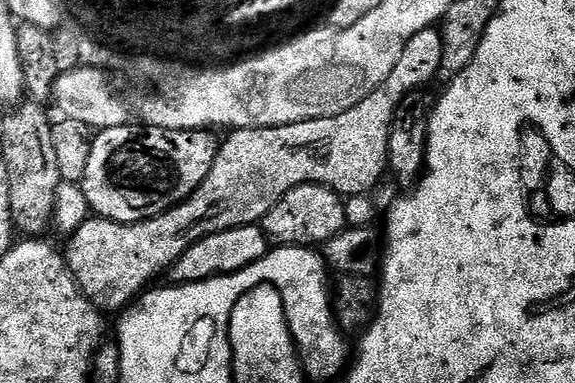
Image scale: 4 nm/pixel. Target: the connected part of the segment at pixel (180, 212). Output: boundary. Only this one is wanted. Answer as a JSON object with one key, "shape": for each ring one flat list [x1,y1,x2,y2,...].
{"shape":[[436,27,427,30,419,30,419,34,415,34,415,38,411,38,411,42,407,42,407,46,403,46,403,55,399,57,399,62,395,62,395,70,391,70,391,74,387,74,387,82,383,82,375,90,371,90,371,94,367,94,367,98,363,98,363,102,359,102,359,106,351,106,351,110,343,110,343,114,335,114,331,118,315,118,307,122,295,122,287,126,275,126,274,128,238,128,230,131,226,140,220,141,217,157,211,166,211,170,207,174,207,178,203,178,203,182,199,185,189,199,183,204,177,204,173,208,169,208,163,214,159,214,150,220,144,220,138,224,120,224,114,220,103,220,100,218,90,218,85,221,83,226,79,226,79,230,75,230,68,237,69,252,67,251,67,263,71,274,77,280,77,285,81,287,81,293,86,296,93,305,102,313,108,312,120,313,122,310,128,309,154,283,152,282,156,276,164,277,172,268,174,262,182,256,186,250,197,240,207,238,216,232,223,230,231,230,232,228,242,228,248,224,260,225,261,219,269,213,279,202,279,198,283,198,283,194,287,194,295,186,303,186,304,184,322,184,325,188,329,188,332,192,338,192,343,198,350,196,363,196,372,193,373,187,381,180,381,175,386,175,387,165,389,163,389,155,387,154,387,134,391,130,391,122,395,110,399,106,399,102,403,102,403,98,407,94,424,89,424,84,429,84,437,76,437,71,442,71,443,62,443,38,440,31]]}

